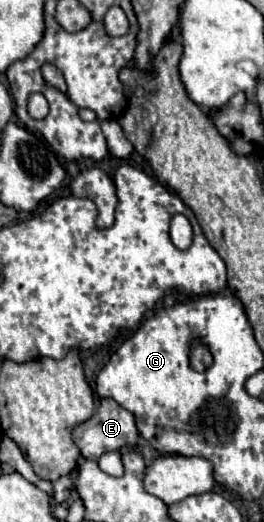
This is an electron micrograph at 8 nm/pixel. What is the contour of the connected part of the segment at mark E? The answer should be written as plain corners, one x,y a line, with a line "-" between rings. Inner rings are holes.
101,399
91,419
73,427
73,441
85,459
99,459
107,451
133,447
139,433
135,417
113,399

